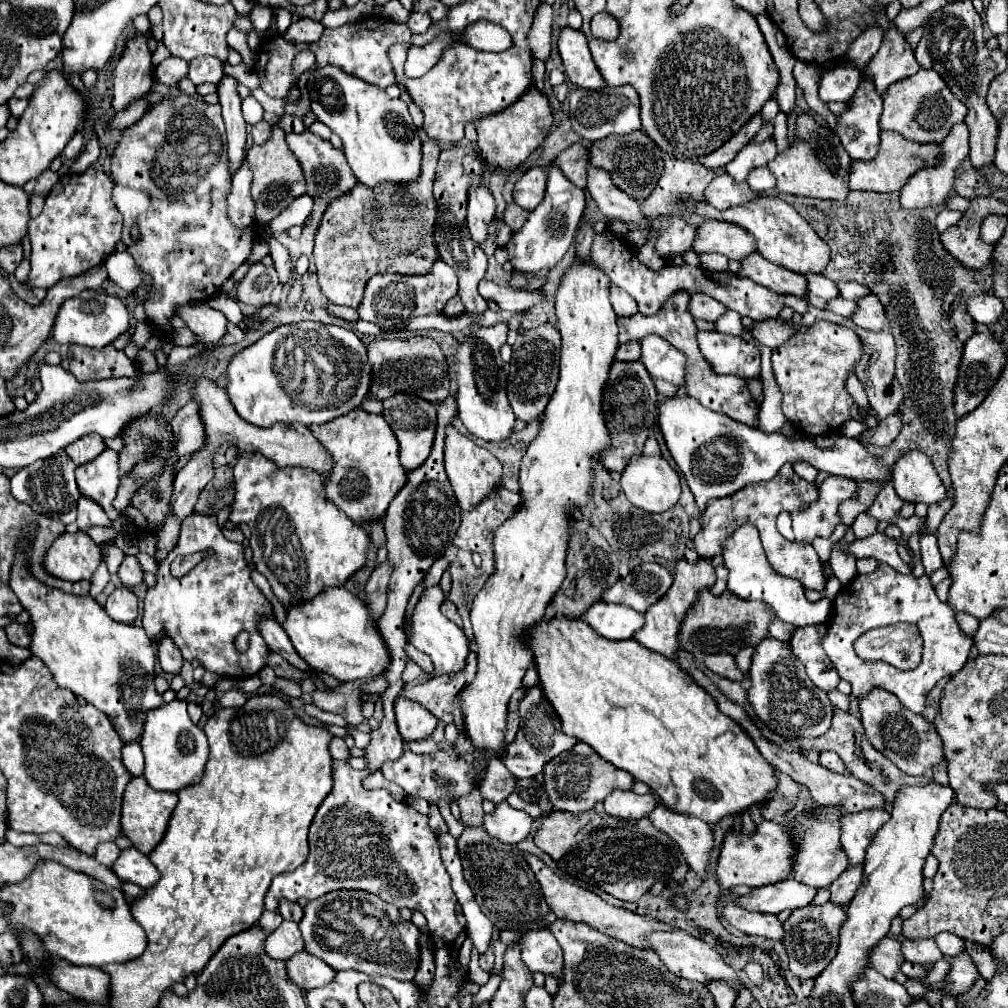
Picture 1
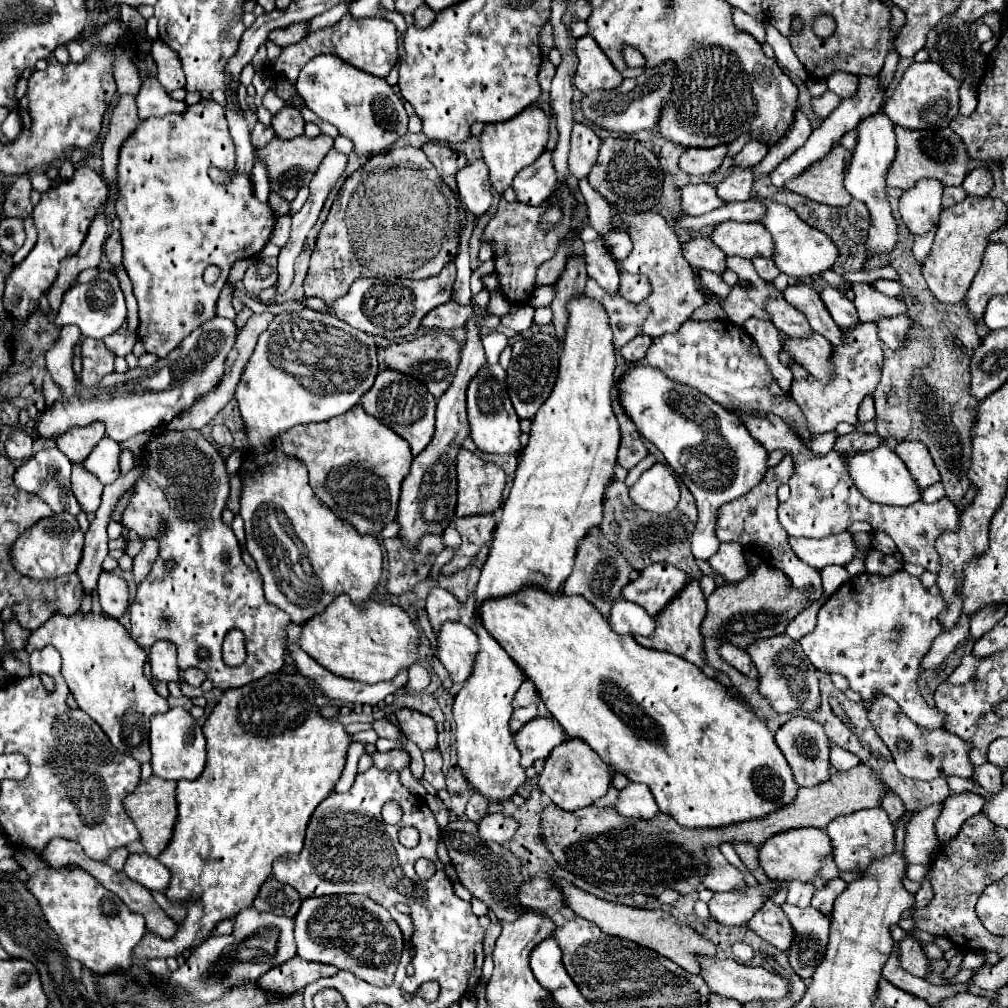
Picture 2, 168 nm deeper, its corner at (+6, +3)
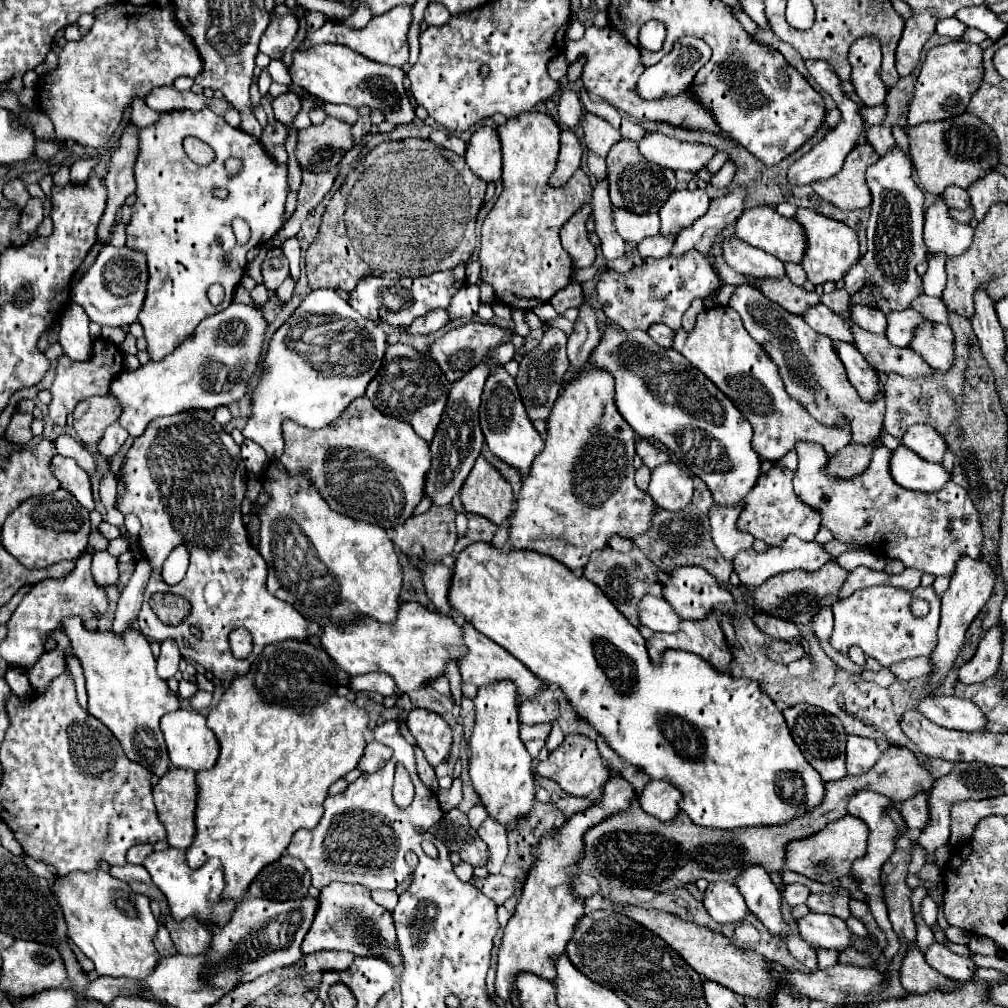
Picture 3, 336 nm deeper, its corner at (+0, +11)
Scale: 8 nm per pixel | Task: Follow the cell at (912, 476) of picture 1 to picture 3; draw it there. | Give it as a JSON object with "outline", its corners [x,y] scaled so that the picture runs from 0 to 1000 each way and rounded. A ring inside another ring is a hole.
{"outline":[[[920,421],[904,423],[898,429],[898,433],[894,435],[894,438],[920,458],[934,458],[938,446],[939,446],[934,431],[930,431],[928,425],[920,423]]]}

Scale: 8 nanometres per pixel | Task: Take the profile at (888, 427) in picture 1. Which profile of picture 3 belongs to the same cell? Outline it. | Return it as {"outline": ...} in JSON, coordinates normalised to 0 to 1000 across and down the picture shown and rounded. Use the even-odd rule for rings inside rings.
{"outline":[[[840,440],[822,456],[820,460],[822,470],[832,472],[832,474],[842,474],[842,472],[848,472],[850,468],[856,468],[864,456],[866,444],[868,444],[866,440],[864,442]]]}

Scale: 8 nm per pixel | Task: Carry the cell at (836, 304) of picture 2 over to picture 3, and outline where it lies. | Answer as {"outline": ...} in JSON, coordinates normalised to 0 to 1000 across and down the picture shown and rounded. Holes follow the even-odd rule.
{"outline":[[[846,304],[846,319],[862,329],[868,331],[878,331],[878,312],[874,312],[874,308],[868,308],[864,304]]]}

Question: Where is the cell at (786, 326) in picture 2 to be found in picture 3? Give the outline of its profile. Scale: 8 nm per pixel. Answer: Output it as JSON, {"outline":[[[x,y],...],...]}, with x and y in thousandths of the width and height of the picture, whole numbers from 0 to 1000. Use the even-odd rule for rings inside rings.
{"outline":[[[816,302],[805,304],[799,308],[797,317],[811,327],[813,331],[822,333],[824,337],[836,337],[836,339],[846,339],[842,337],[842,325],[838,325],[838,321],[834,321],[832,313],[826,313],[826,310],[822,310],[822,306],[818,306]]]}

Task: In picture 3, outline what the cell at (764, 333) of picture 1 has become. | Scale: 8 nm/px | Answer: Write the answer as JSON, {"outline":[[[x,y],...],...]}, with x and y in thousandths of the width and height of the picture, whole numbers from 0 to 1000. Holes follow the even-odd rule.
{"outline":[[[826,339],[826,345],[838,363],[838,371],[844,383],[852,389],[854,397],[866,397],[866,393],[872,387],[876,387],[874,379],[870,377],[868,367],[862,361],[858,361],[858,355],[850,349],[850,345],[846,345],[846,341]]]}

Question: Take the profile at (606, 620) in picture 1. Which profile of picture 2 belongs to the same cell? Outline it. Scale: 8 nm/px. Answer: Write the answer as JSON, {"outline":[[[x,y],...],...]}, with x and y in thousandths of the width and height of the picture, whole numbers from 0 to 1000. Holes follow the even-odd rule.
{"outline":[[[624,595],[610,597],[602,615],[612,629],[646,631],[650,625],[650,613],[644,611],[640,607],[640,603],[636,603],[630,597],[624,597]]]}

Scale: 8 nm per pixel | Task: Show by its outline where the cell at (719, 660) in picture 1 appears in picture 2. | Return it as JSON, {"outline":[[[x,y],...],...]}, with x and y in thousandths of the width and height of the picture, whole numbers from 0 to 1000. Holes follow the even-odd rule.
{"outline":[[[717,639],[715,643],[713,643],[713,649],[725,659],[725,661],[729,661],[733,667],[737,667],[737,669],[741,669],[741,671],[745,671],[745,673],[753,673],[753,667],[751,667],[751,663],[749,663],[749,659],[745,657],[745,651],[739,647],[739,645],[735,645],[735,643],[729,643],[727,639]]]}

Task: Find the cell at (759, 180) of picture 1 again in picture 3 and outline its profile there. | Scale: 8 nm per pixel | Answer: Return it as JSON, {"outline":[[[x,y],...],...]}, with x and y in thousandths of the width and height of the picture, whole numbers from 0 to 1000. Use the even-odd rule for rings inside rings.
{"outline":[[[800,60],[799,64],[804,72],[804,74],[810,79],[811,73],[819,73],[818,75],[813,75],[811,77],[811,82],[818,91],[820,91],[829,101],[832,111],[834,111],[834,119],[828,127],[824,127],[814,141],[811,141],[801,153],[797,153],[791,161],[785,163],[783,171],[781,171],[781,177],[785,183],[805,183],[809,179],[818,179],[818,177],[824,177],[826,173],[830,173],[836,165],[836,159],[838,155],[846,149],[846,145],[850,143],[854,131],[858,129],[858,117],[854,115],[852,111],[852,103],[850,101],[844,100],[834,89],[834,79],[826,71],[826,68],[820,62],[816,60]]]}

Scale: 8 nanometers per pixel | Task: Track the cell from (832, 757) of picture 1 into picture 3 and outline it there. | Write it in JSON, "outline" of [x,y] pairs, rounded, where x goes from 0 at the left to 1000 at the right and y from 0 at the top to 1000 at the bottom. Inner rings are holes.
{"outline":[[[840,730],[840,766],[854,768],[860,766],[874,750],[872,740],[866,734],[852,730]]]}

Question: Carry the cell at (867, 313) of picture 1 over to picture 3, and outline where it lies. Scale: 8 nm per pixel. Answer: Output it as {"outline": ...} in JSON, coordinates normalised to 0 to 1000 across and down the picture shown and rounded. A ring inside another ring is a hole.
{"outline":[[[918,317],[918,321],[910,323],[902,345],[924,365],[939,367],[945,361],[945,331],[939,321]]]}

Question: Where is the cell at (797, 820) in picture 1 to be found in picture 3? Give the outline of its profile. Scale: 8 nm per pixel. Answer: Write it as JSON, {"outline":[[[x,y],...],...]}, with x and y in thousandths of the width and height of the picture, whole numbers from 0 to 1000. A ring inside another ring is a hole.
{"outline":[[[781,877],[779,883],[777,883],[777,891],[779,891],[785,899],[799,897],[801,889],[803,889],[803,881],[797,879],[797,877]]]}

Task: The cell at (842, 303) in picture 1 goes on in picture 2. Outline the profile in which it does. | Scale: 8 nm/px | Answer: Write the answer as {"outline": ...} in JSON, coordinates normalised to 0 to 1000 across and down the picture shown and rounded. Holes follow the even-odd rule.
{"outline":[[[846,282],[848,290],[848,306],[854,319],[868,319],[874,315],[884,315],[892,312],[900,312],[900,302],[892,296],[882,296],[870,290],[864,282]]]}

